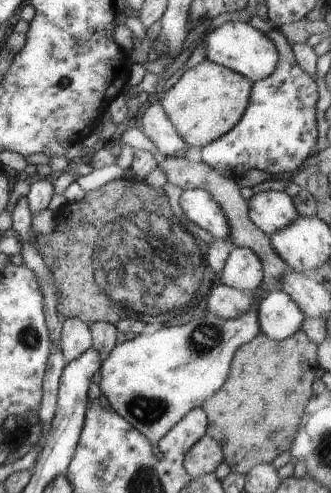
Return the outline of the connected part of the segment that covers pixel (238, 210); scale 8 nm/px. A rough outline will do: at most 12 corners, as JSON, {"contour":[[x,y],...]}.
{"contour":[[161,157],[166,181],[201,188],[226,215],[231,240],[264,271],[260,287],[280,289],[290,267],[248,216],[240,185],[185,157]]}

